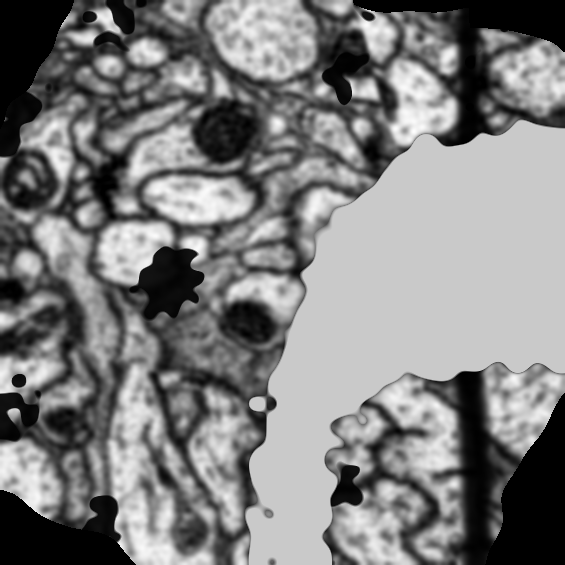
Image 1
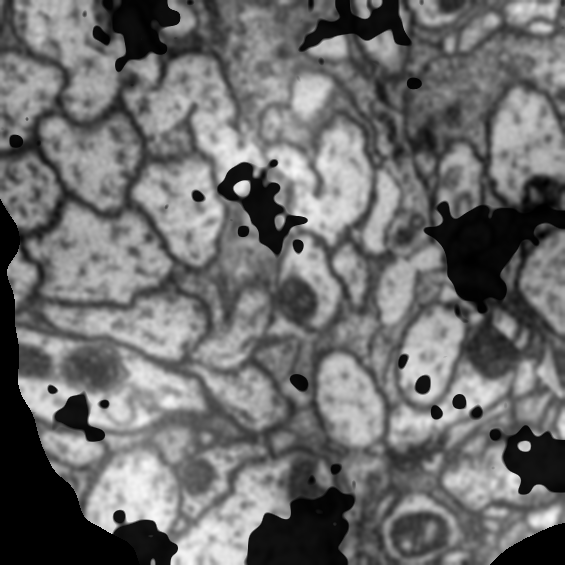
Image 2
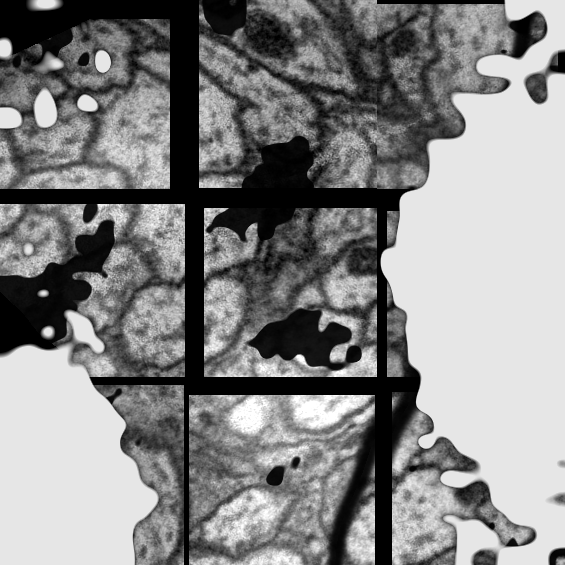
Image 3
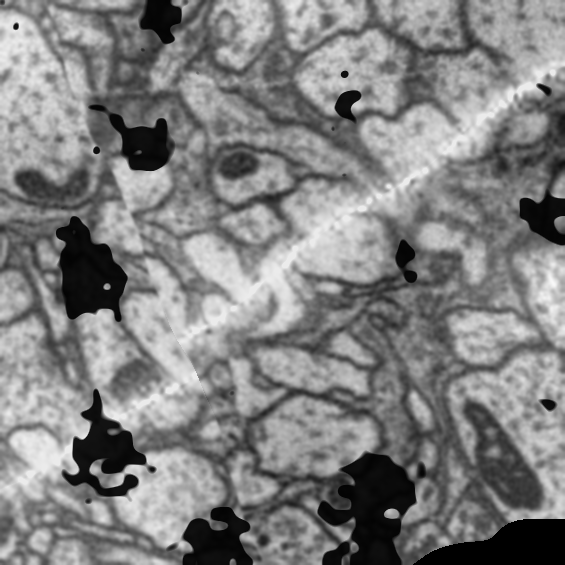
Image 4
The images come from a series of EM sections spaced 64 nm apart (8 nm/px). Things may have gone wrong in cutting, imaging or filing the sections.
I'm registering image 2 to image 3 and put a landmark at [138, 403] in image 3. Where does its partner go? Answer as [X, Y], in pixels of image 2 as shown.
[236, 9]

